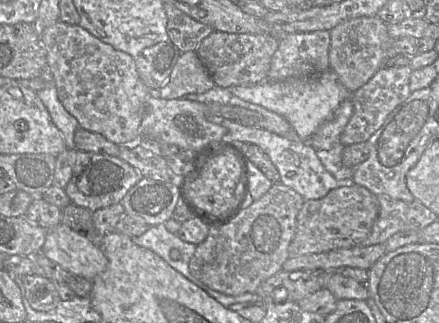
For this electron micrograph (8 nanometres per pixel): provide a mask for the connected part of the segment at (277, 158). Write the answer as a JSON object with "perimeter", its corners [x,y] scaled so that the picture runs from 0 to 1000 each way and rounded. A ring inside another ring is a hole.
{"perimeter":[[[492,263],[465,288],[428,291],[410,307],[440,310],[469,325],[547,331],[549,344],[538,344],[533,356],[538,375],[503,359],[476,359],[476,375],[506,387],[515,399],[515,427],[542,446],[569,443],[588,452],[633,526],[638,563],[683,601],[695,622],[731,616],[774,576],[777,567],[740,523],[706,443],[683,437],[656,375],[636,353],[556,313],[531,294],[522,276]]]}

